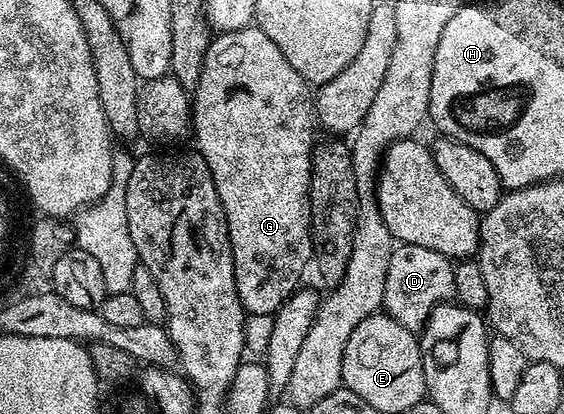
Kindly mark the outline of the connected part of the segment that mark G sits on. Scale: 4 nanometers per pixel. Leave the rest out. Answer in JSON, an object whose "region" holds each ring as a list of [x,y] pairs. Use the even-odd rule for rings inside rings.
{"region":[[[249,26],[236,31],[224,31],[216,34],[207,47],[203,55],[203,68],[199,84],[193,89],[193,140],[199,155],[205,157],[205,165],[209,165],[209,173],[213,177],[213,185],[217,189],[217,197],[221,197],[221,205],[225,213],[227,222],[227,232],[231,242],[231,252],[233,253],[233,265],[235,266],[235,284],[239,300],[244,312],[251,315],[274,316],[279,307],[289,296],[295,294],[300,286],[299,278],[303,275],[307,263],[312,262],[311,253],[311,202],[309,201],[309,185],[311,184],[311,149],[313,140],[316,138],[315,127],[317,128],[316,100],[313,98],[312,88],[285,61],[285,56],[281,54],[281,49],[265,37],[265,33],[257,26]]]}

